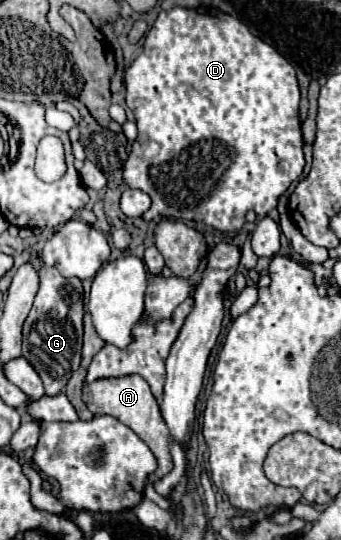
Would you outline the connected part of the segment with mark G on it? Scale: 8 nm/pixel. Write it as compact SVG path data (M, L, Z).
M55 267L39 269L39 291L23 325L23 357L39 373L45 393L57 395L81 361L83 343L83 285L77 277L65 279Z

